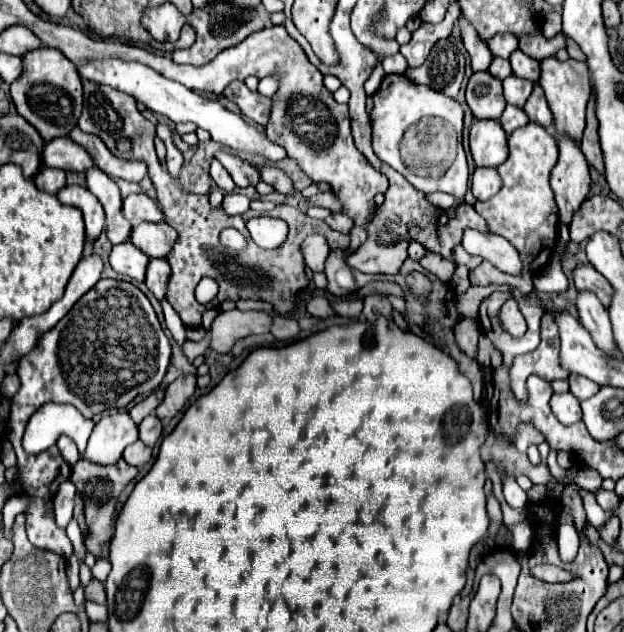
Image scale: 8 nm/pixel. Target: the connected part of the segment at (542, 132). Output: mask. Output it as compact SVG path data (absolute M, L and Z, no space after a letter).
M528 123L510 135L510 157L496 169L502 179L500 193L496 193L488 201L477 201L474 209L486 219L488 229L492 233L506 237L518 249L522 259L522 271L520 275L508 275L484 260L472 271L472 283L512 285L518 287L522 293L530 293L534 289L532 277L540 269L544 269L546 263L552 259L558 237L558 207L548 181L556 161L558 161L556 139L542 125Z

